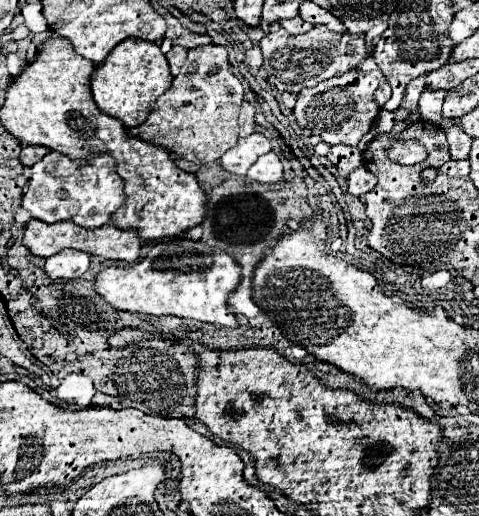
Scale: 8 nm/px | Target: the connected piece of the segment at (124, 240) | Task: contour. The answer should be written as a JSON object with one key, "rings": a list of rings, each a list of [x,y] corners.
{"rings":[[[29,219],[27,227],[25,227],[25,235],[23,235],[23,245],[37,257],[51,257],[57,251],[63,251],[67,247],[77,249],[77,251],[85,251],[89,255],[99,255],[99,257],[107,257],[107,259],[121,259],[127,263],[133,263],[139,259],[141,255],[141,239],[137,235],[137,231],[127,229],[121,231],[115,225],[103,225],[97,229],[85,229],[79,225],[73,225],[71,221],[59,221],[59,223],[43,223],[37,219]]]}

